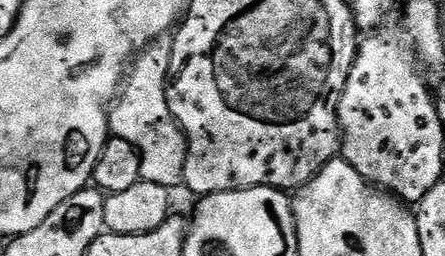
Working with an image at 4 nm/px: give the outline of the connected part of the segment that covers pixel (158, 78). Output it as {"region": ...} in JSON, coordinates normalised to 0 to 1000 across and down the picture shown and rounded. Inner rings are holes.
{"region":[[[378,137],[328,180],[301,230],[276,316],[276,340],[245,438],[245,508],[261,543],[294,555],[317,605],[317,699],[348,711],[382,742],[416,711],[416,520],[391,469],[371,332],[380,305],[389,164]]]}

